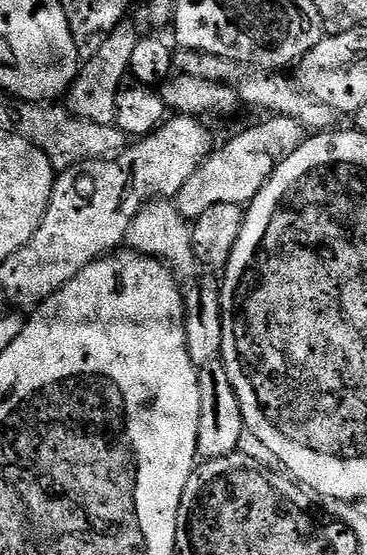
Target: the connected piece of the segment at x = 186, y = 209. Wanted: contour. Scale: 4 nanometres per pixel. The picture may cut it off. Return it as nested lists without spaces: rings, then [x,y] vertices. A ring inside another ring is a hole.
[[[271,115],[271,120],[263,124],[254,124],[234,136],[226,145],[215,147],[208,159],[184,182],[184,186],[176,193],[178,213],[187,222],[198,219],[204,210],[221,204],[249,205],[256,198],[258,191],[266,185],[276,166],[288,154],[300,147],[304,139],[304,128],[291,116]]]

